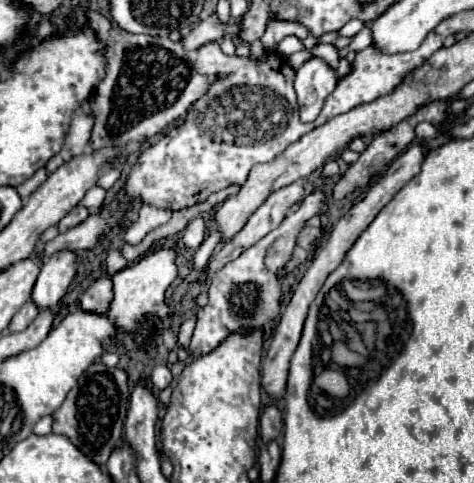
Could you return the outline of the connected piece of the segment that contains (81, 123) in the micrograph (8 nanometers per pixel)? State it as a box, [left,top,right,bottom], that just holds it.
[46,112,94,172]

